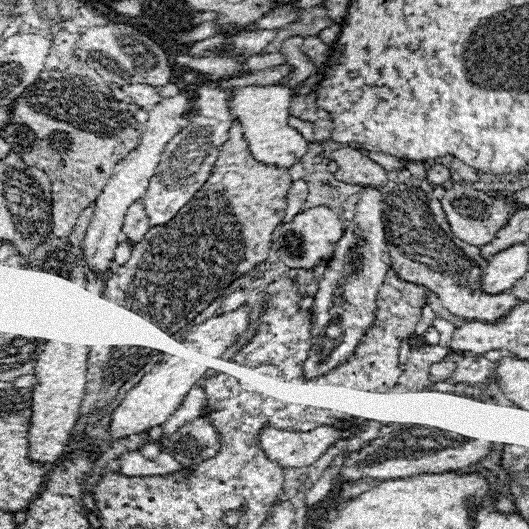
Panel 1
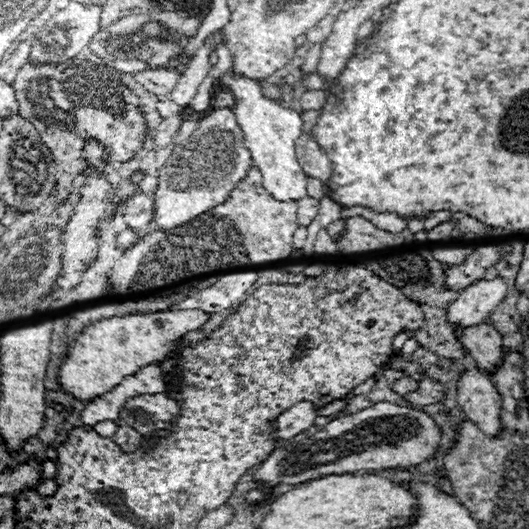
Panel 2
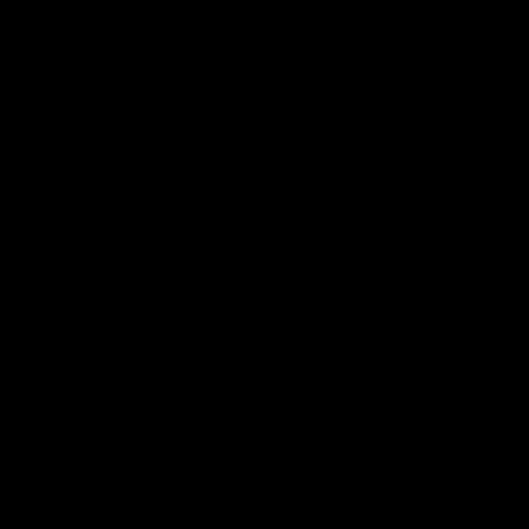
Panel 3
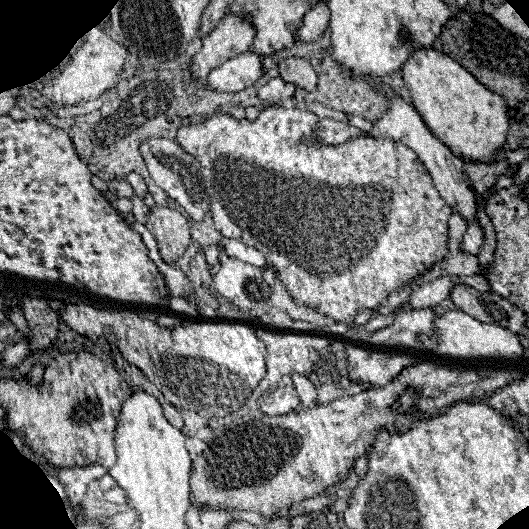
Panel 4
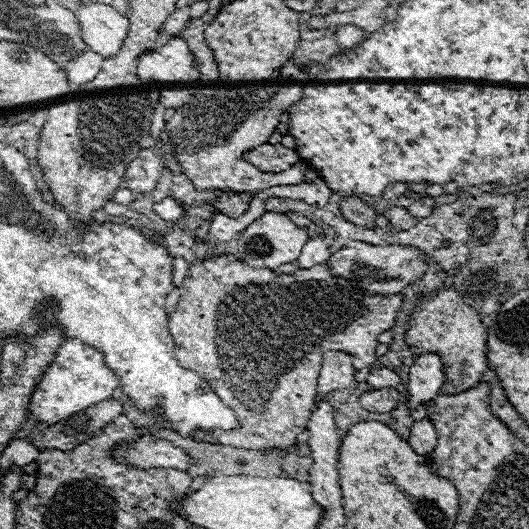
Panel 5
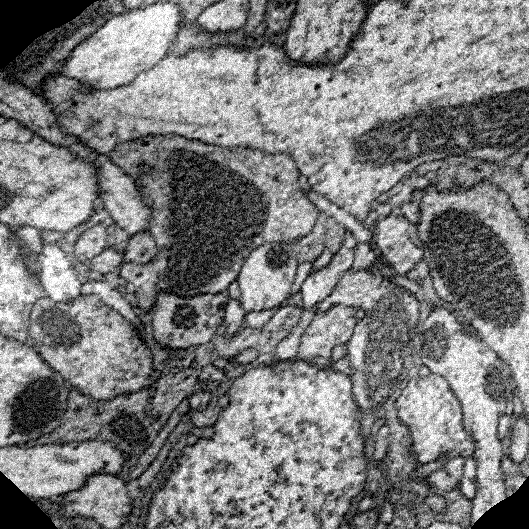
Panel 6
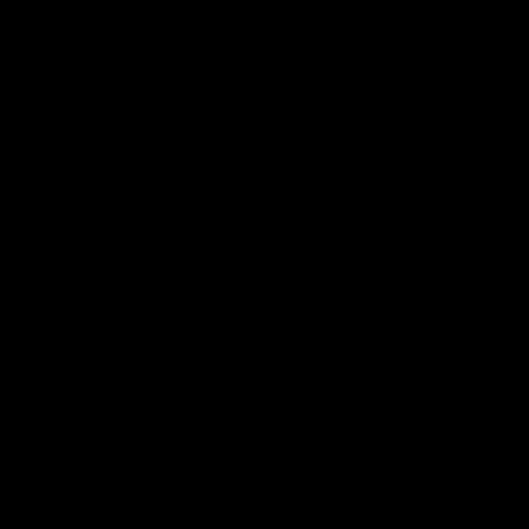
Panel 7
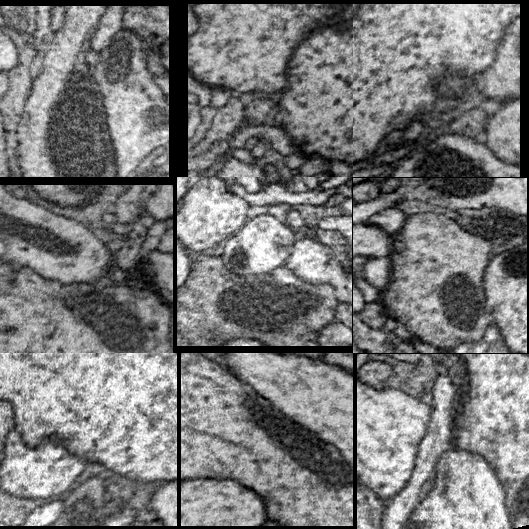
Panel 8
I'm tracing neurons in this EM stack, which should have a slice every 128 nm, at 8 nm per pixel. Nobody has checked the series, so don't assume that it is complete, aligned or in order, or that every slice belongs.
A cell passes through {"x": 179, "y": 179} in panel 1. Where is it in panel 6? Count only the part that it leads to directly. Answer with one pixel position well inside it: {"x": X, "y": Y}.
{"x": 379, "y": 350}

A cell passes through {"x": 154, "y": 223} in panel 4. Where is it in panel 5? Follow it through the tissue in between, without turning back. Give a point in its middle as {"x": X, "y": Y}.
{"x": 354, "y": 210}

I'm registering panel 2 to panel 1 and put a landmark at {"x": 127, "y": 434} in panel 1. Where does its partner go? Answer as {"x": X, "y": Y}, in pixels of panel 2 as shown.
{"x": 99, "y": 391}

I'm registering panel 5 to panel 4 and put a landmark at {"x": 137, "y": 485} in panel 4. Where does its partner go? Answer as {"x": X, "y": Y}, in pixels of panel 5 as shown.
{"x": 169, "y": 42}

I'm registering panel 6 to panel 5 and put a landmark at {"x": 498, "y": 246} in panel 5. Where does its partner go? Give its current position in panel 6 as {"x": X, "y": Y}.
{"x": 109, "y": 434}

